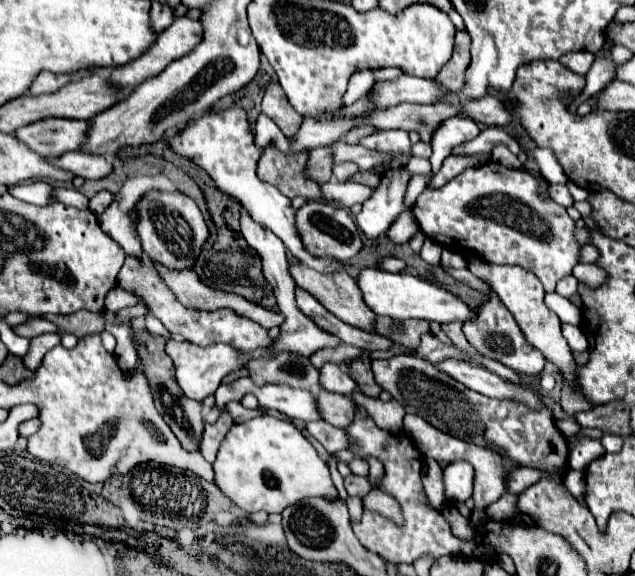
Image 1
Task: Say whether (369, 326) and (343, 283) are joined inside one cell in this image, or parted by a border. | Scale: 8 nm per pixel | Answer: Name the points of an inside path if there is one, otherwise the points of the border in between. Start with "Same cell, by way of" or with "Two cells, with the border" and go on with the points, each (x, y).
Same cell, by way of (355, 301)

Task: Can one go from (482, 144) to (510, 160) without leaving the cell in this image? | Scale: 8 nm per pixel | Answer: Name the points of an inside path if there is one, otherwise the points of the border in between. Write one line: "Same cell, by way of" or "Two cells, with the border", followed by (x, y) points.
Two cells, with the border (491, 156), (493, 146), (499, 144), (499, 142), (505, 144), (518, 156)

